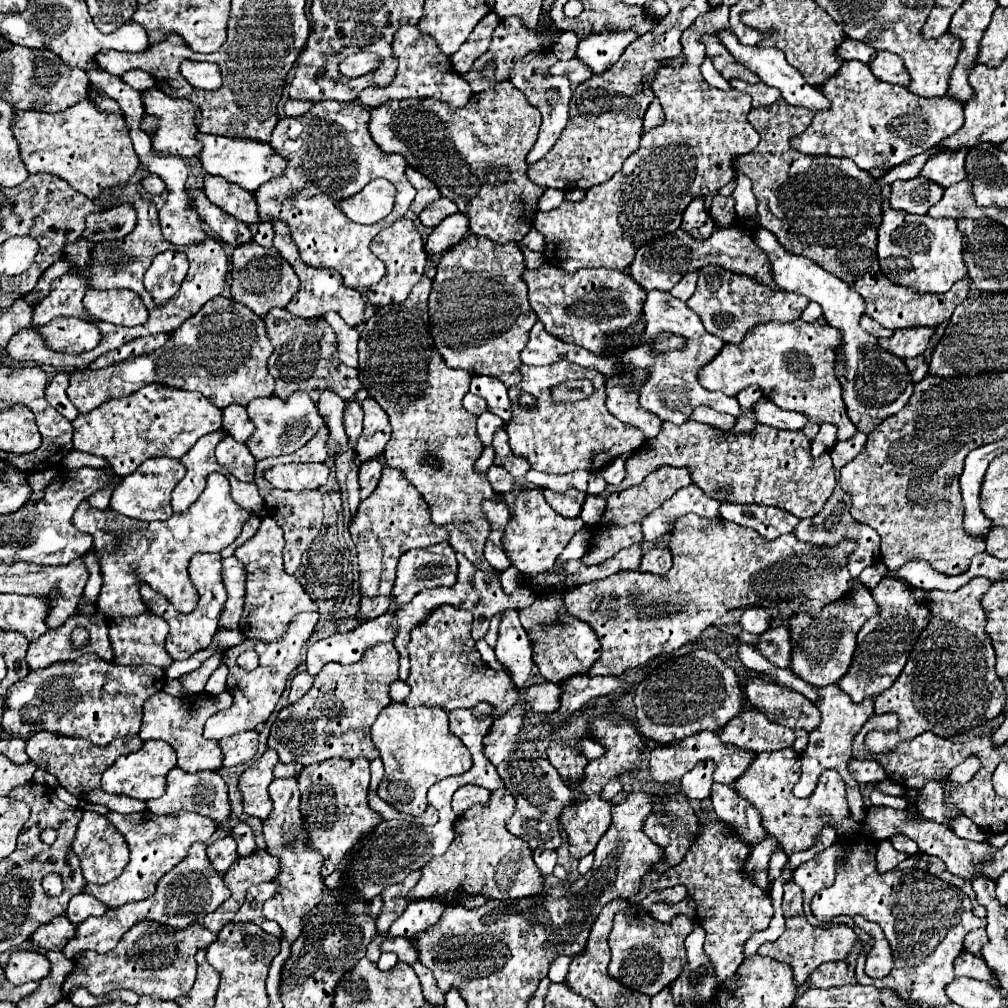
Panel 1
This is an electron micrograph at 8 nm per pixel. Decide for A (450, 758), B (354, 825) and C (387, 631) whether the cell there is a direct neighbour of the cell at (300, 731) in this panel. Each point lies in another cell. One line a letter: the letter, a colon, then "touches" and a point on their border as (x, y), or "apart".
A: touches (371, 728)
B: touches (337, 757)
C: touches (351, 663)

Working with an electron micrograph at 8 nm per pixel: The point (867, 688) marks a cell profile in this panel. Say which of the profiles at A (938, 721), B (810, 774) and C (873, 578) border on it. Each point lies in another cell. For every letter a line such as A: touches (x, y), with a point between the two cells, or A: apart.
A: touches (910, 653)
B: touches (850, 697)
C: touches (879, 582)

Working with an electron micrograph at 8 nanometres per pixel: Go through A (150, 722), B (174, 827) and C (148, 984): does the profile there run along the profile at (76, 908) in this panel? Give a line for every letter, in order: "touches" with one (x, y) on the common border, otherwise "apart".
A: apart
B: touches (98, 899)
C: apart

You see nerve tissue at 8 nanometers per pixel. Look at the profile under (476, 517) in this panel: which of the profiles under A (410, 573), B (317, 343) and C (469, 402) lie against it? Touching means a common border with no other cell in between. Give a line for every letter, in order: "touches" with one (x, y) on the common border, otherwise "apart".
A: touches (451, 546)
B: touches (358, 377)
C: touches (465, 408)

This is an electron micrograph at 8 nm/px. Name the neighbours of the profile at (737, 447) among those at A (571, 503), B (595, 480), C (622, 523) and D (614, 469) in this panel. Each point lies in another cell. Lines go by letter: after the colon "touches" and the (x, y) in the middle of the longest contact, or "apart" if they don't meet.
A: touches (582, 505)
B: touches (599, 494)
C: touches (640, 483)
D: touches (623, 478)

